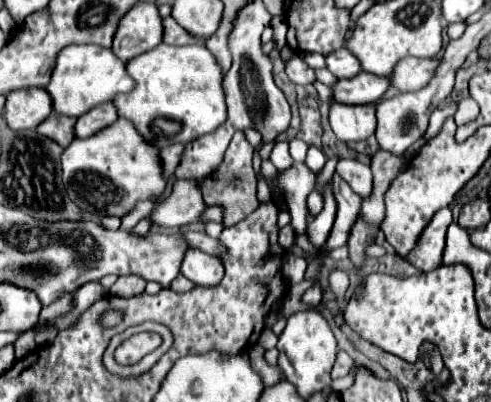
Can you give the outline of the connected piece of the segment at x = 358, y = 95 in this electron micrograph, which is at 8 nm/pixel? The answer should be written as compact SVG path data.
M361 71L351 79L337 79L329 87L333 91L333 101L337 103L373 103L381 99L389 85L387 77L377 77Z

